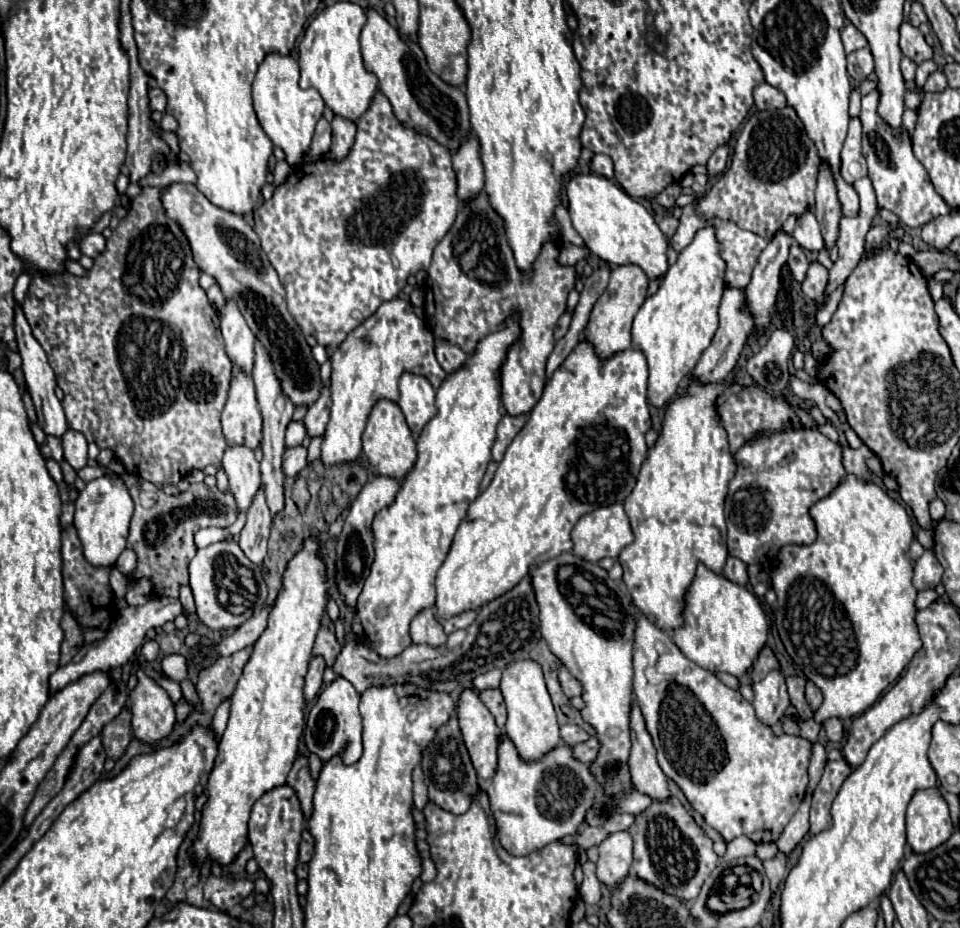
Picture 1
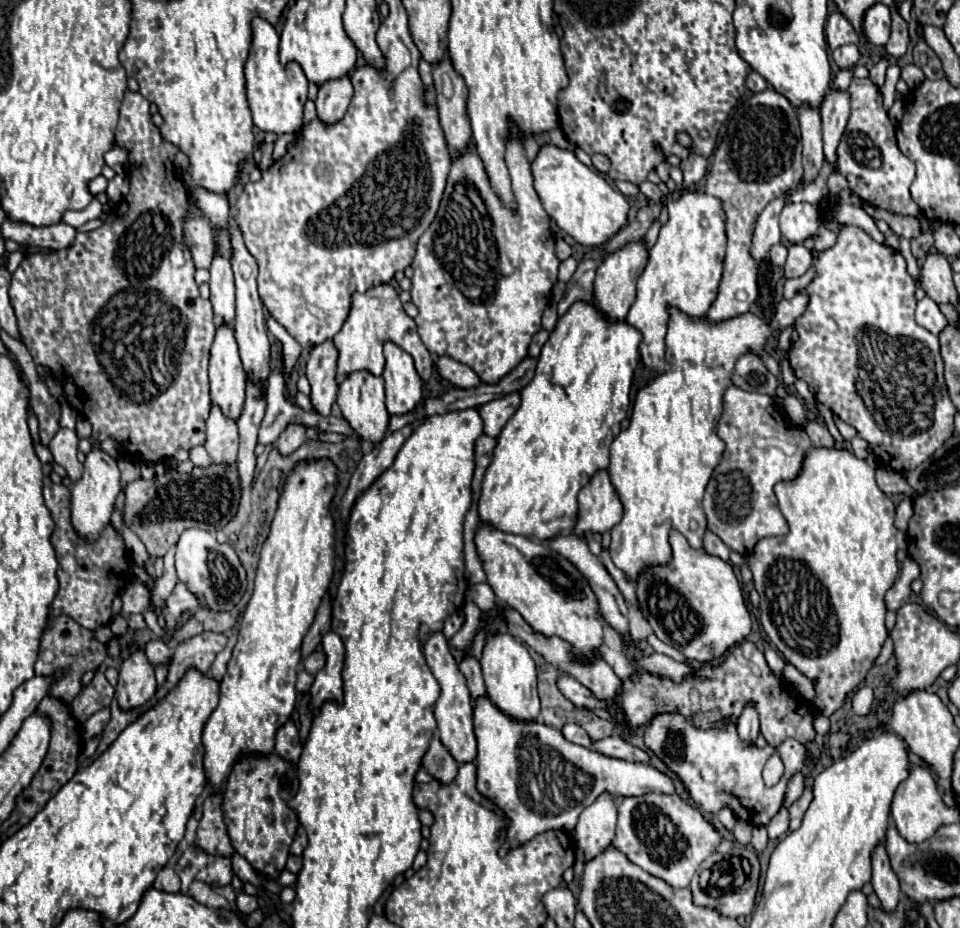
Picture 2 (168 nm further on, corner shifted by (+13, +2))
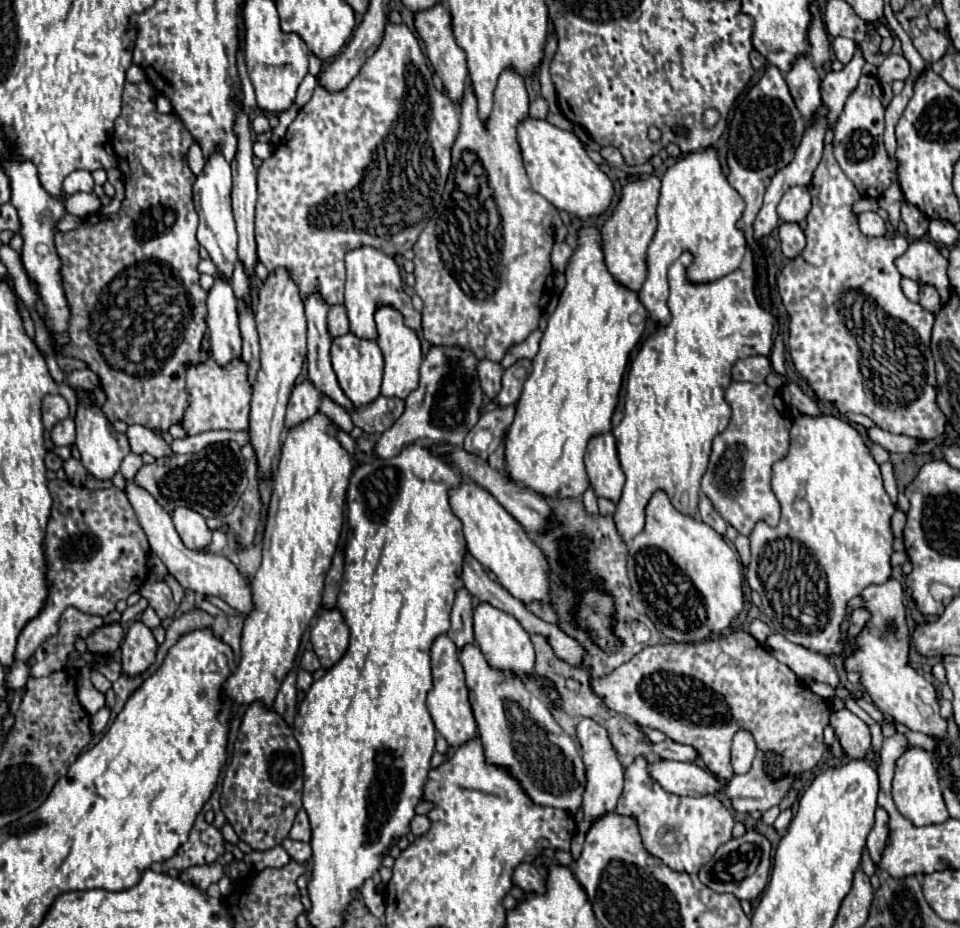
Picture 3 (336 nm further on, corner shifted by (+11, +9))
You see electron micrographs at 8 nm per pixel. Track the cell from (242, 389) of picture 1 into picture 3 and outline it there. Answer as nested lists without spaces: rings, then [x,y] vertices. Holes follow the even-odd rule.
[[[216,275],[212,289],[208,291],[208,319],[206,321],[208,321],[208,333],[210,333],[210,355],[212,355],[212,359],[220,367],[232,363],[234,359],[240,359],[242,337],[240,337],[240,329],[238,329],[238,301],[236,301],[232,287],[228,283],[222,283],[222,279],[218,279],[218,275]]]

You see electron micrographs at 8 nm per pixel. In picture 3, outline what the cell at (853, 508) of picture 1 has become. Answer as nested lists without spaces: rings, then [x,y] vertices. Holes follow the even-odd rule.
[[[802,415],[792,425],[788,455],[774,463],[772,491],[782,505],[782,519],[776,529],[766,523],[754,527],[750,535],[752,561],[746,567],[746,581],[760,593],[762,611],[776,633],[820,655],[846,657],[850,641],[844,637],[842,623],[848,621],[846,633],[858,637],[872,619],[866,607],[848,611],[848,601],[858,597],[868,585],[886,583],[892,573],[890,557],[894,553],[894,535],[890,521],[896,507],[884,489],[880,467],[870,457],[860,433],[844,419],[832,415],[816,419]]]

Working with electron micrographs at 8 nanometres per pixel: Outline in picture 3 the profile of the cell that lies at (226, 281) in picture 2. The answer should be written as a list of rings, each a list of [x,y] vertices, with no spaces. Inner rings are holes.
[[[216,153],[206,161],[204,171],[194,181],[194,207],[200,217],[198,243],[210,253],[210,259],[214,261],[218,275],[228,283],[232,281],[232,273],[234,273],[234,267],[238,261],[236,225],[234,225],[234,217],[232,217],[232,207],[230,207],[230,191],[232,191],[230,165],[226,163],[226,159],[222,159],[220,153]]]

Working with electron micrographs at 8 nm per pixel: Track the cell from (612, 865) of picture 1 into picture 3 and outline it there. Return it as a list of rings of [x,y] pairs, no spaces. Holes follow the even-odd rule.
[[[582,719],[576,727],[576,737],[580,741],[582,747],[582,755],[586,759],[586,773],[588,773],[588,785],[586,785],[586,793],[584,793],[584,803],[582,803],[582,811],[584,811],[584,819],[578,823],[578,831],[580,833],[588,833],[592,823],[598,821],[600,817],[614,813],[616,811],[616,801],[622,793],[622,783],[624,783],[624,771],[620,767],[616,749],[612,747],[608,733],[604,727],[600,727],[596,721],[592,719]]]

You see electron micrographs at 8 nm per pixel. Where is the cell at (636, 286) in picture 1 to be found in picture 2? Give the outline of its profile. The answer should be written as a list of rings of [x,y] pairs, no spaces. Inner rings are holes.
[[[644,240],[638,242],[628,242],[620,250],[608,254],[598,270],[596,270],[596,280],[594,280],[594,302],[598,308],[612,320],[624,320],[634,298],[636,298],[636,280],[642,274],[644,266],[648,260],[648,248]]]

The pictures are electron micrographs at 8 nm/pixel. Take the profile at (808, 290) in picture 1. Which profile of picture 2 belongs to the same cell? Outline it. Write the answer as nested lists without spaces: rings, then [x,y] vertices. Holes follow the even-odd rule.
[[[790,244],[788,246],[788,258],[784,264],[784,272],[786,278],[798,278],[802,276],[812,264],[812,254],[808,248],[804,248],[802,244]]]

